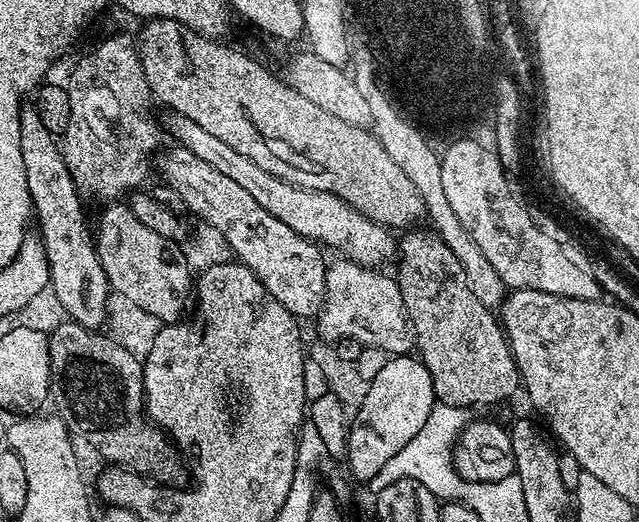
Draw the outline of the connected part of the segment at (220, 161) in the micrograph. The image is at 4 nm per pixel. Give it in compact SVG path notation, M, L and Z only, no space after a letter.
M171 111L165 112L162 117L162 129L165 134L173 137L173 142L179 143L183 148L194 151L198 159L206 159L210 167L222 171L234 183L239 183L243 189L258 202L258 207L266 207L274 219L282 219L290 231L298 231L298 235L307 237L308 240L319 243L321 246L329 245L332 249L344 249L343 256L347 260L366 265L369 267L380 267L383 261L393 260L398 249L398 241L385 226L372 221L366 215L354 211L338 195L330 195L326 191L314 191L313 189L300 189L297 185L286 183L270 171L262 171L258 163L246 159L246 155L238 155L234 147L222 143L222 139L210 135L203 127L198 127L194 119L186 119L181 113Z

